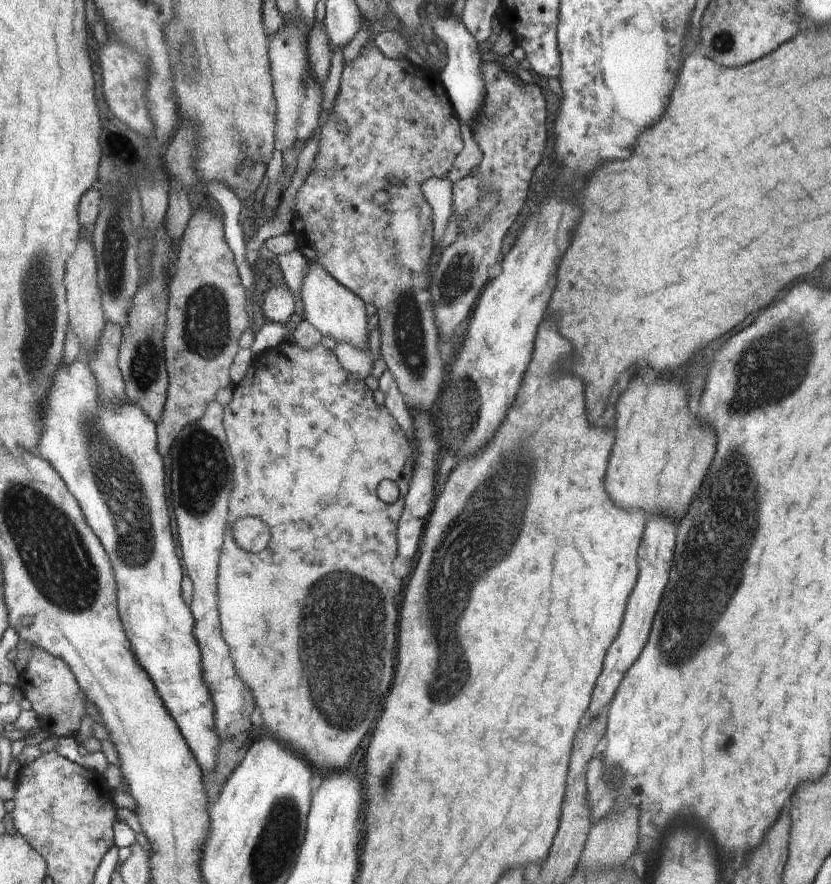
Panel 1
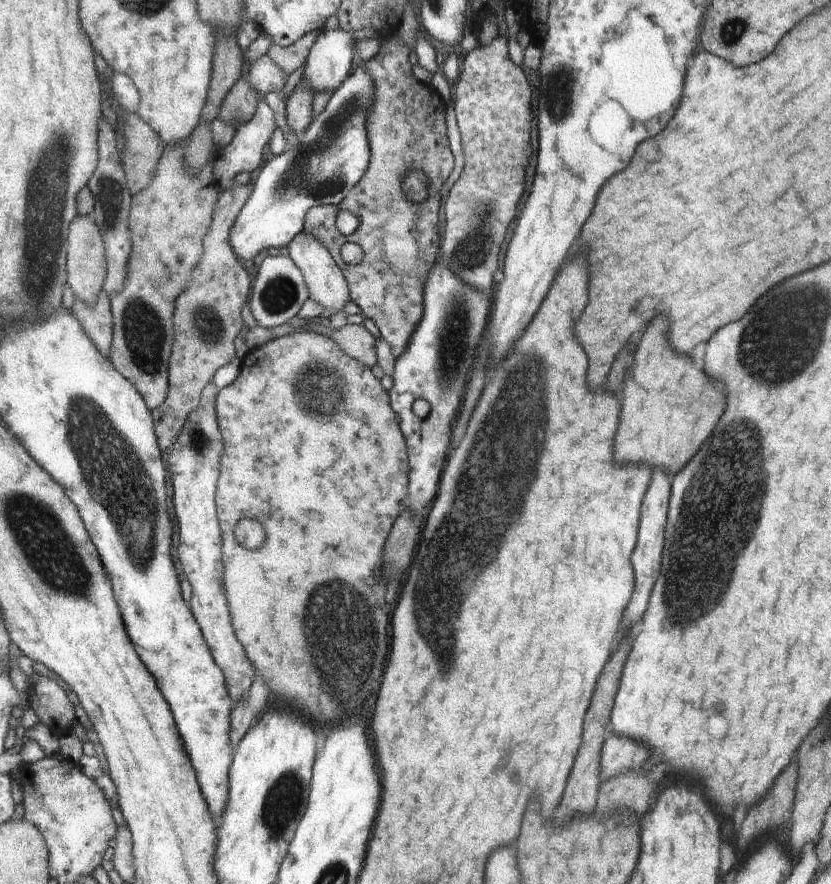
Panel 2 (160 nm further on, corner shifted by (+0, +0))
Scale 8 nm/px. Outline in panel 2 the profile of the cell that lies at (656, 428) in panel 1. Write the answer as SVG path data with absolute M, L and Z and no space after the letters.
M660 314L650 320L644 330L644 336L638 344L638 352L634 357L634 366L630 370L630 378L626 378L624 396L622 396L622 412L620 424L614 444L614 458L618 462L648 463L666 469L672 476L683 467L699 446L710 436L714 425L720 420L726 408L726 387L722 381L711 379L711 376L694 365L691 356L673 349L669 341L670 320Z

